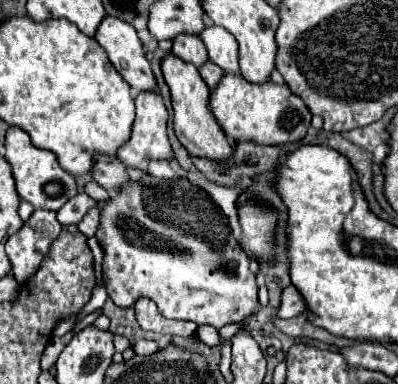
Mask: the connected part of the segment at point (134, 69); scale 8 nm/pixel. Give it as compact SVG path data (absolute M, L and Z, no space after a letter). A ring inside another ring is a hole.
M104 16L104 22L98 26L94 38L104 48L118 74L130 84L130 88L138 92L156 90L150 62L146 60L142 42L130 24L114 16Z

